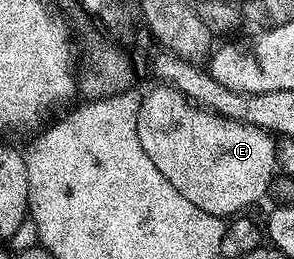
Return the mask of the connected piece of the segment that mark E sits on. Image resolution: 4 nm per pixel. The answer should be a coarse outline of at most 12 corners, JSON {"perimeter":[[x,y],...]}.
{"perimeter":[[153,85],[138,140],[194,208],[272,189],[278,142]]}

